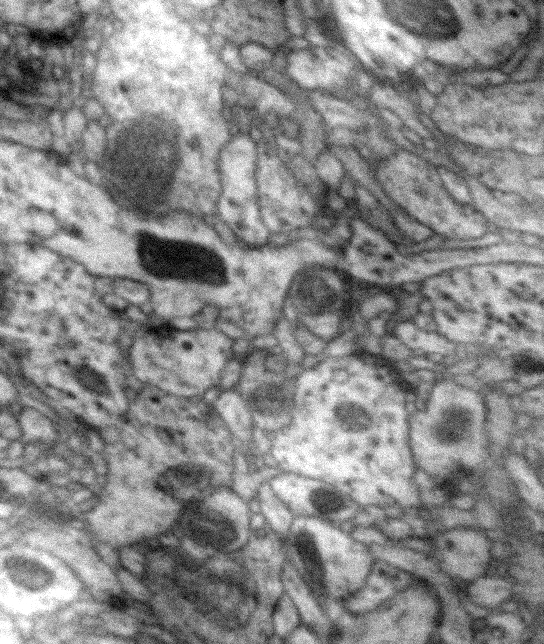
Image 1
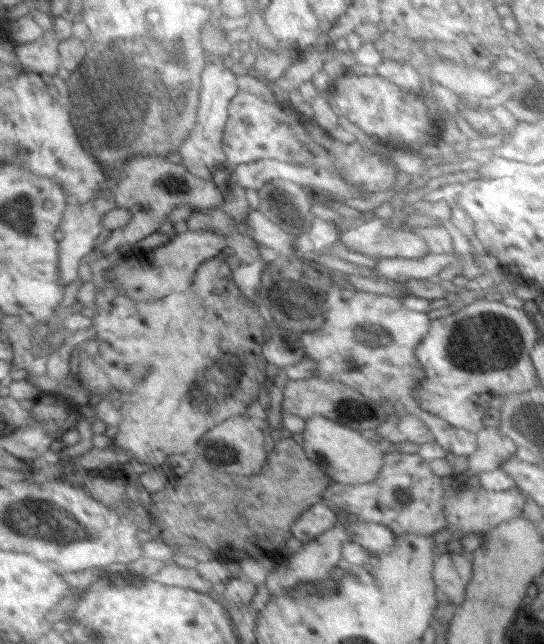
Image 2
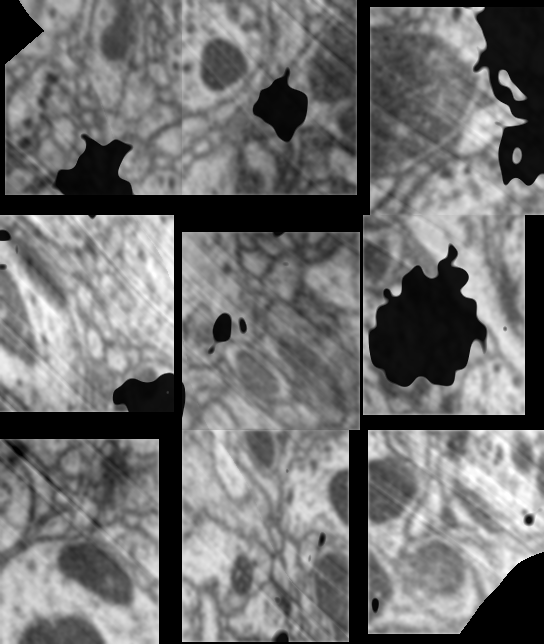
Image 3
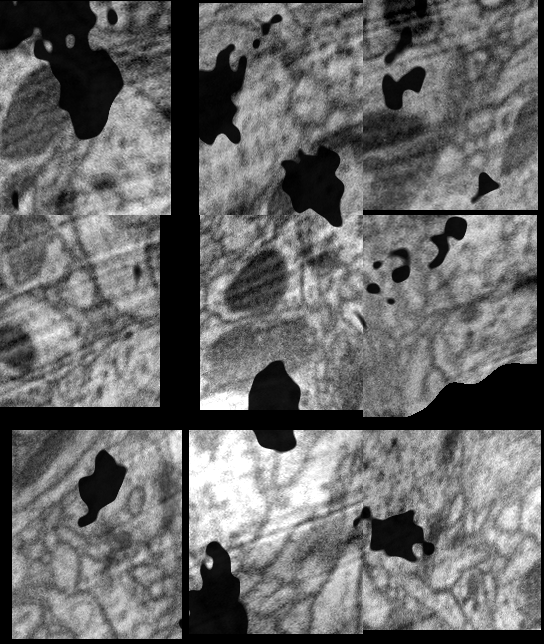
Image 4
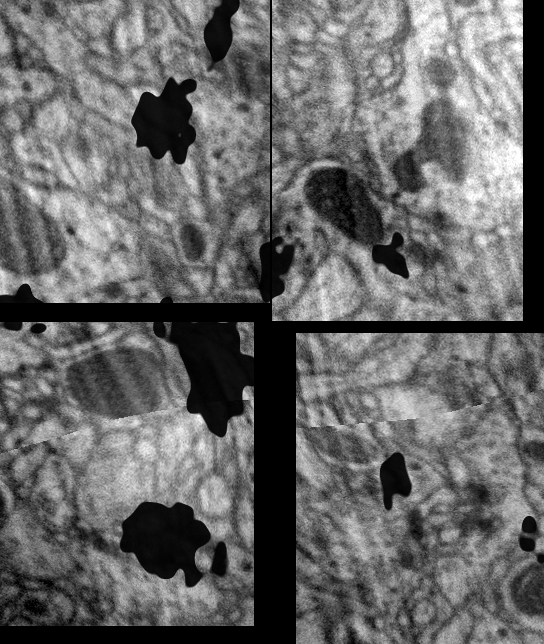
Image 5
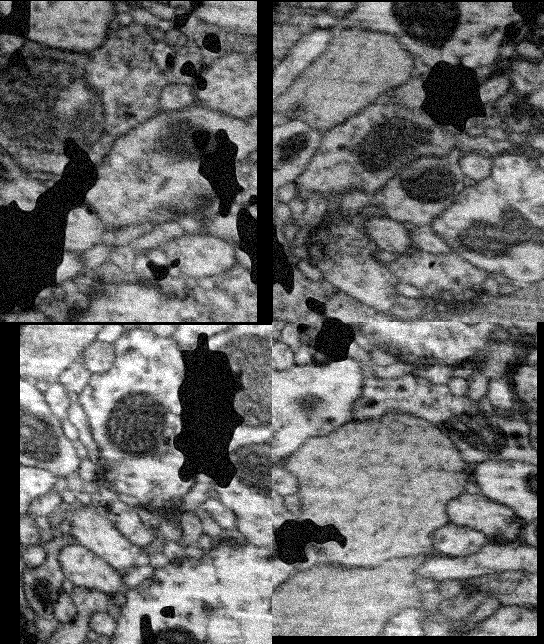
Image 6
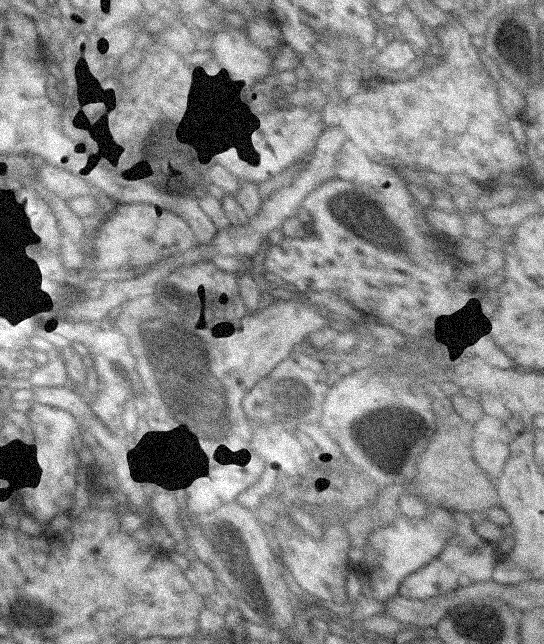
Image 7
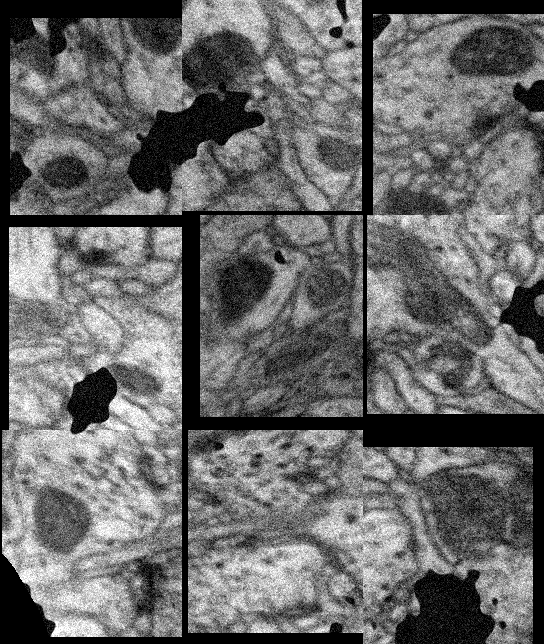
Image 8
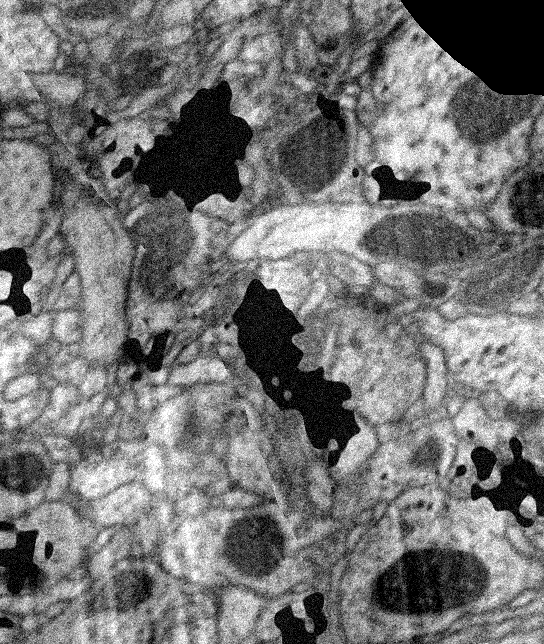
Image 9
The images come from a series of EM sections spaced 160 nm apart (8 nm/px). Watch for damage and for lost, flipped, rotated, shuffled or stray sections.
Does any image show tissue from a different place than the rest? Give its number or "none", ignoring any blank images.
6

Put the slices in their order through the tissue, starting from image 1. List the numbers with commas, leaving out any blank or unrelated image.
1, 2, 3, 8, 7, 4, 5, 9

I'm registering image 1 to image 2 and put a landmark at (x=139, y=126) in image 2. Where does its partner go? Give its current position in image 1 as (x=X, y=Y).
(x=168, y=199)

